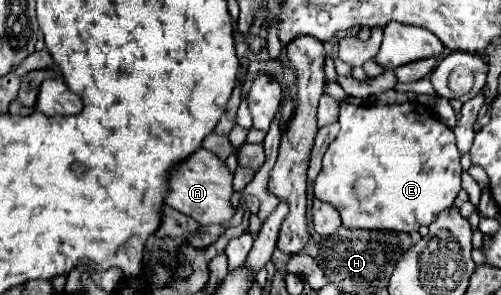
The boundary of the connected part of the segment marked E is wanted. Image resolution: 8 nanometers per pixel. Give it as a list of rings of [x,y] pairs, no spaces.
[[[338,104],[342,130],[324,154],[314,196],[336,204],[344,226],[414,232],[452,206],[462,188],[460,152],[452,130],[424,104]]]

